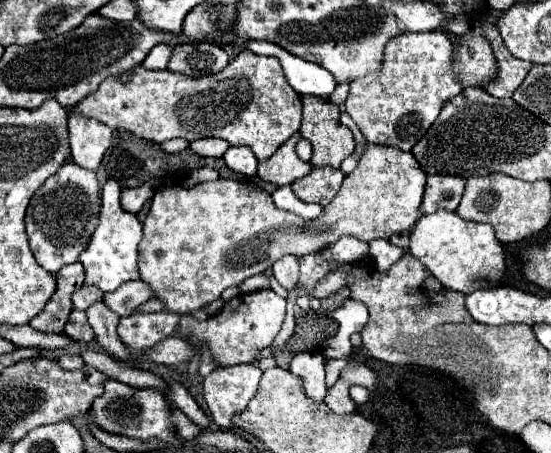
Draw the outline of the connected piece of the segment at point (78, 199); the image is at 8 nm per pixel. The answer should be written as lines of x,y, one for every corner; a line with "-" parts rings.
74,161
64,163
58,173
48,177
44,185
36,189
26,209
26,233
36,261
46,271
56,275
64,265
78,261
78,255
84,251
98,225
100,203
96,173
74,165

